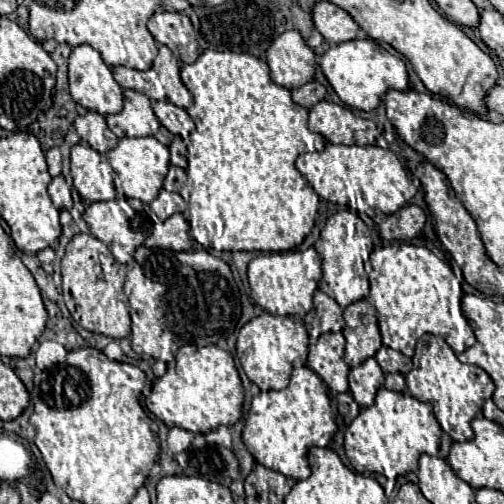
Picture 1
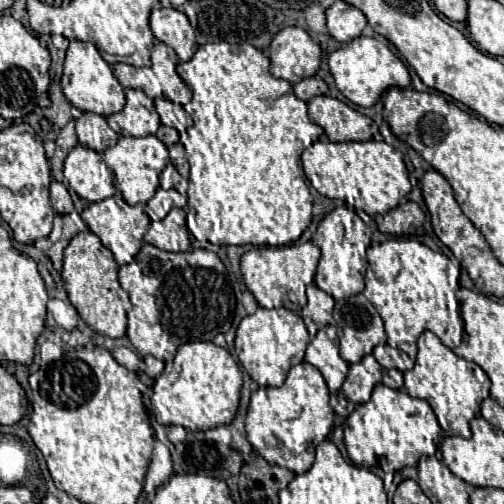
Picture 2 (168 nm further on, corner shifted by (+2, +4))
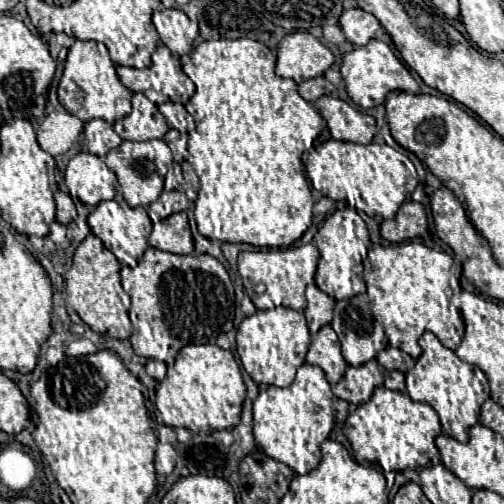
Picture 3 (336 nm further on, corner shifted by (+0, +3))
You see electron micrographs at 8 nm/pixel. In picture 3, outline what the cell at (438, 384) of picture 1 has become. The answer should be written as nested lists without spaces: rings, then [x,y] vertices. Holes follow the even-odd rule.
[[[426,331],[418,343],[422,347],[422,355],[416,361],[416,367],[406,373],[406,391],[414,401],[434,407],[444,435],[454,437],[460,443],[468,443],[468,429],[478,423],[480,407],[490,397],[488,380],[477,366],[460,361],[458,355],[444,347],[434,333]]]

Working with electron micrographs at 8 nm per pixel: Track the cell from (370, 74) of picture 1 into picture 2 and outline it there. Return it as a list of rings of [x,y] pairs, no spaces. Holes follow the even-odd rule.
[[[358,36],[346,46],[338,48],[328,56],[328,66],[330,72],[336,80],[338,90],[358,106],[374,106],[378,98],[382,96],[384,90],[388,88],[408,88],[410,86],[410,74],[404,62],[380,40],[368,38],[368,36]]]

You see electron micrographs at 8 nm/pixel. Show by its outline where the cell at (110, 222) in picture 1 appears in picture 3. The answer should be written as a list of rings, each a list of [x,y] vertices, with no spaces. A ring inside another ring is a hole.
[[[114,199],[102,201],[100,205],[96,205],[96,209],[88,215],[88,225],[90,225],[92,233],[102,239],[104,247],[116,255],[116,259],[120,261],[122,267],[134,267],[140,261],[140,257],[144,255],[144,251],[148,247],[148,235],[152,231],[152,221],[144,207],[132,209],[128,205],[120,205]]]

